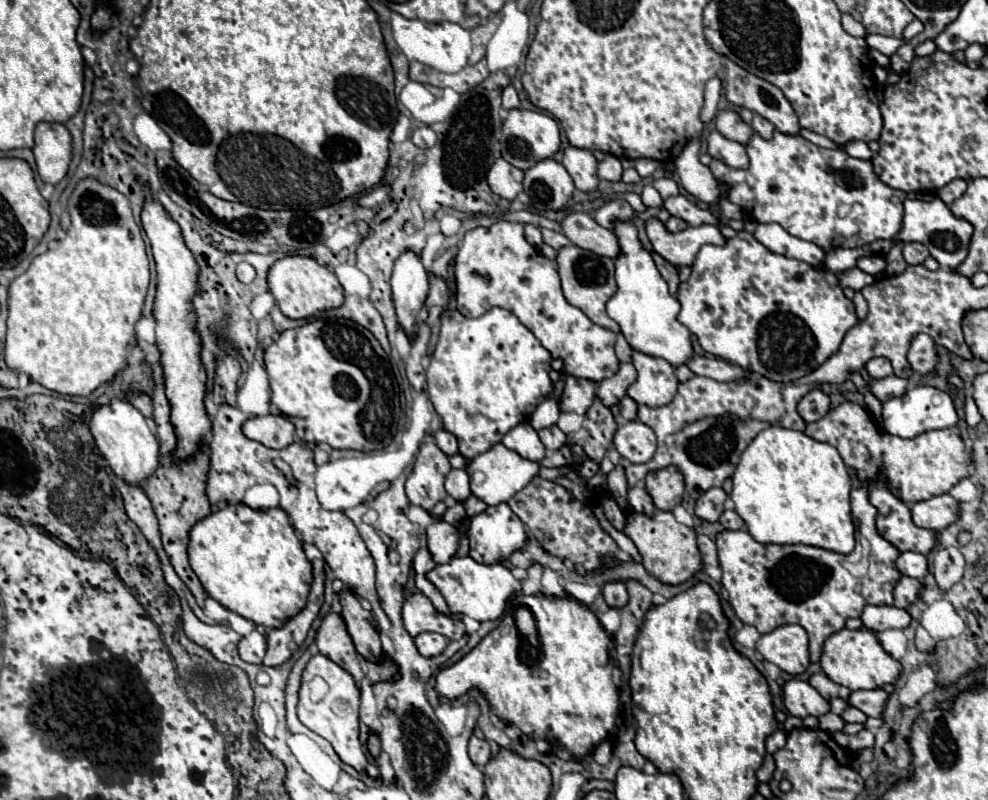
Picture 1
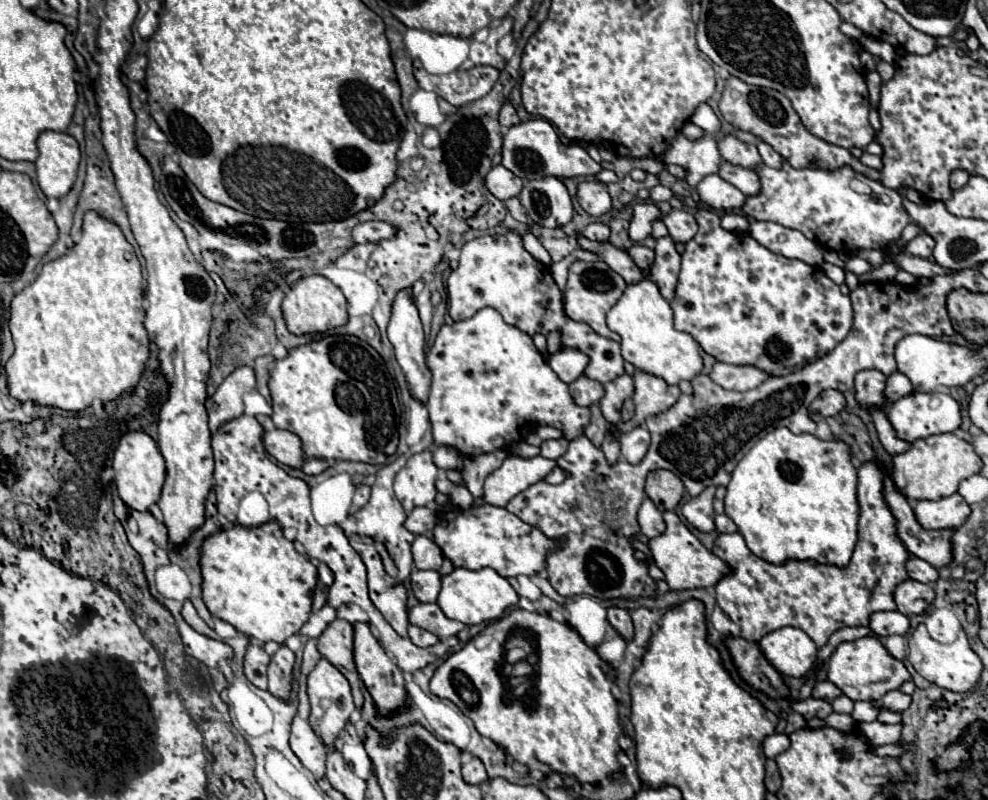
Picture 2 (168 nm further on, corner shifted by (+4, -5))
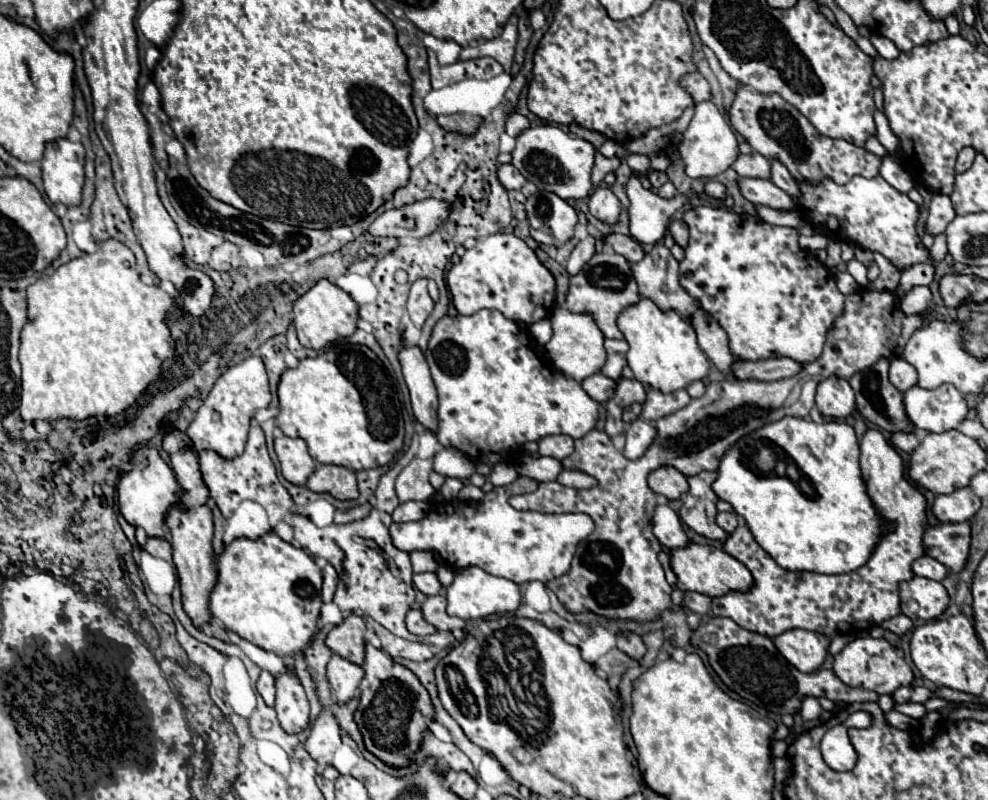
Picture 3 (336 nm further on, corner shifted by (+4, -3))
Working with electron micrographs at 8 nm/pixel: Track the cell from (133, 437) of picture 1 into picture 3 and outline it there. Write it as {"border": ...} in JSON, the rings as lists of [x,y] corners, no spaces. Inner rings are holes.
{"border":[[[143,447],[133,455],[133,469],[119,479],[117,499],[119,511],[129,525],[145,529],[149,537],[167,537],[165,517],[171,507],[179,505],[179,483],[173,469],[159,457],[159,453],[151,447]]]}

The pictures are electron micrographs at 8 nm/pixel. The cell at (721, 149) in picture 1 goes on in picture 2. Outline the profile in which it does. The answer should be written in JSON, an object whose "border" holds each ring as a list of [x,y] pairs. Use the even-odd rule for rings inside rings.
{"border":[[[721,161],[719,177],[729,181],[731,185],[735,185],[745,195],[755,195],[759,191],[759,177],[757,177],[757,173],[753,169],[733,165],[729,161]]]}

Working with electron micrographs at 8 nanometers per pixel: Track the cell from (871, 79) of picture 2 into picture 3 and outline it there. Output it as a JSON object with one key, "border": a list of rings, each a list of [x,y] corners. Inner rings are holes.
{"border":[[[875,111],[875,123],[877,123],[877,139],[879,143],[891,153],[895,155],[899,151],[899,139],[893,135],[887,117],[881,111]]]}

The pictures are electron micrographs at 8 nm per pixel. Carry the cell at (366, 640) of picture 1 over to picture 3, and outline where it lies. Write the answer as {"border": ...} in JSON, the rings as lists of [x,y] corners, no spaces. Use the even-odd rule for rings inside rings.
{"border":[[[367,645],[363,669],[365,677],[359,683],[361,699],[353,719],[363,735],[365,749],[389,767],[409,767],[415,761],[425,731],[435,717],[431,697],[413,671],[395,663],[385,651],[375,649],[373,645]]]}

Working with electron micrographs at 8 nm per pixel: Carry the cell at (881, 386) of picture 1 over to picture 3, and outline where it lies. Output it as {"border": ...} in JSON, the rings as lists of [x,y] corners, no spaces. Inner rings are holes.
{"border":[[[893,357],[889,367],[889,379],[901,393],[905,393],[909,387],[917,383],[917,371],[907,361],[901,361],[901,357]]]}

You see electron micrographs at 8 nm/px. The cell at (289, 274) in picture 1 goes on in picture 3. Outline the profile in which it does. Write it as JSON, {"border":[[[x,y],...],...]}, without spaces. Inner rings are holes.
{"border":[[[321,279],[313,289],[309,289],[309,293],[297,299],[297,305],[293,305],[293,313],[295,313],[293,325],[297,329],[297,337],[301,345],[319,351],[327,343],[333,343],[337,339],[343,339],[355,333],[359,305],[343,289],[339,289],[327,279]]]}

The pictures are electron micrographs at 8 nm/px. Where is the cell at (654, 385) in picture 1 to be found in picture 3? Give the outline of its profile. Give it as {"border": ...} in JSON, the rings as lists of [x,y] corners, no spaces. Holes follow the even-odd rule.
{"border":[[[647,389],[647,401],[643,405],[641,417],[647,421],[657,421],[661,417],[667,417],[679,409],[683,409],[691,401],[689,393],[685,389],[679,389],[677,395],[661,393],[657,389]]]}

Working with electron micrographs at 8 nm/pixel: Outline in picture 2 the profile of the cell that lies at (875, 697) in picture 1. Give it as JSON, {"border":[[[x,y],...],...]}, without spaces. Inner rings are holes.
{"border":[[[889,691],[881,699],[871,701],[879,711],[905,711],[909,707],[909,695],[901,691]]]}

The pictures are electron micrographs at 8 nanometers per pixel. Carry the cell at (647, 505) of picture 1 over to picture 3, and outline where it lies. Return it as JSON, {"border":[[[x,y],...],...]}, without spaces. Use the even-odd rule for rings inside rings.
{"border":[[[659,505],[657,507],[657,513],[653,517],[653,533],[655,537],[667,547],[667,549],[681,549],[681,547],[687,547],[689,545],[689,539],[683,531],[683,525],[681,525],[681,519],[679,515],[667,507],[667,505]]]}

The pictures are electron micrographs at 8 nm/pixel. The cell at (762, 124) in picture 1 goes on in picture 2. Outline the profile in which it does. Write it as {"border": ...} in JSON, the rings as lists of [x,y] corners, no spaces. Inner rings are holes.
{"border":[[[757,139],[757,149],[759,149],[765,165],[769,165],[769,167],[781,167],[781,155],[771,145],[767,145],[763,139]]]}

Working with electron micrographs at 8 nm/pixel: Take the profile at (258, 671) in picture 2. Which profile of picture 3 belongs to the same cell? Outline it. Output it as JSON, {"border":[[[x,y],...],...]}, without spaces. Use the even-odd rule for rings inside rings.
{"border":[[[261,671],[259,679],[257,679],[257,691],[263,697],[263,701],[269,707],[273,707],[273,703],[275,703],[275,679],[267,671]]]}

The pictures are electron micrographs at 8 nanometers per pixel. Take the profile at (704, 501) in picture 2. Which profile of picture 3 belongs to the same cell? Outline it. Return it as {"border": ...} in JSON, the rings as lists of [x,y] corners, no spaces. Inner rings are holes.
{"border":[[[701,471],[693,477],[687,477],[689,491],[683,495],[683,507],[679,515],[699,535],[713,541],[727,541],[729,533],[715,523],[715,505],[719,499],[711,489],[713,477],[717,477],[715,471]]]}

